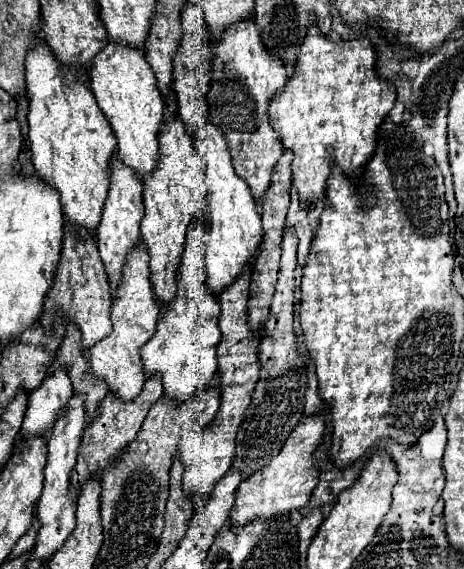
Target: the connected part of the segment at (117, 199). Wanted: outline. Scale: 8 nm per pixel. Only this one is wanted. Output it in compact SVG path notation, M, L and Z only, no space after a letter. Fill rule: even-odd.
M117 152L111 156L109 172L111 172L109 192L107 192L107 200L105 200L101 222L95 230L95 236L97 236L101 260L105 264L107 276L109 276L111 292L115 292L117 280L121 280L125 256L127 256L129 248L135 248L135 244L139 244L139 238L141 238L139 236L139 224L141 224L141 218L143 218L143 186L141 186L139 176L133 172L133 168L127 168L125 164L121 164L121 160L117 160Z

